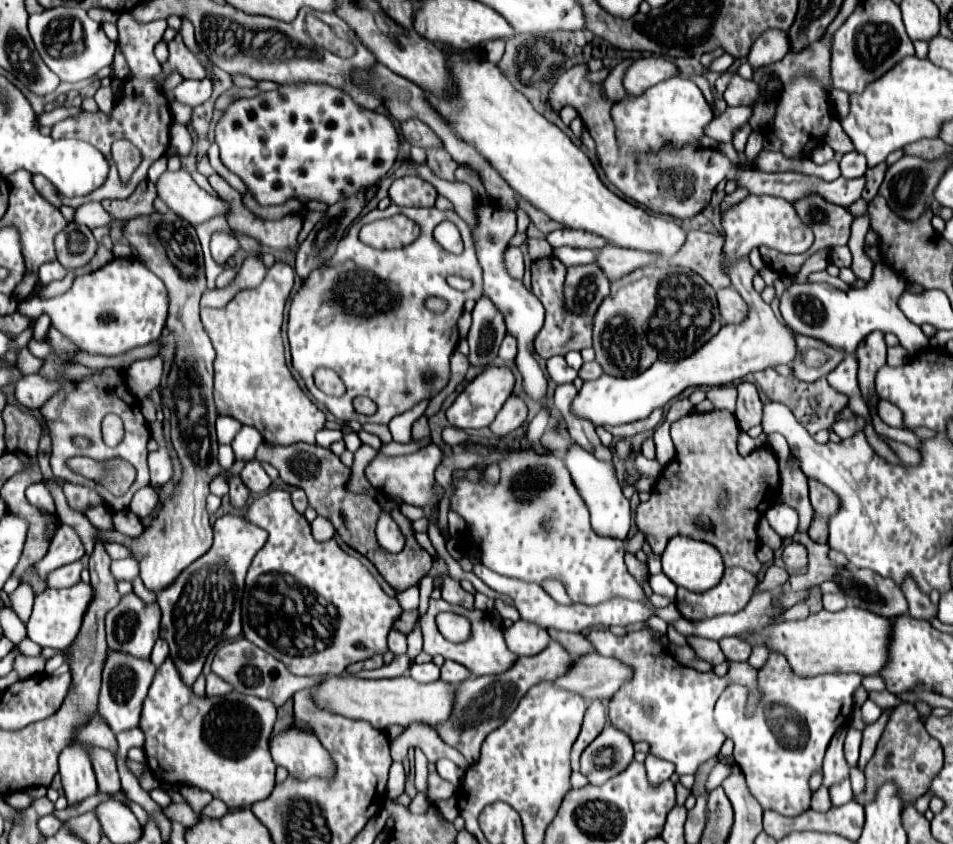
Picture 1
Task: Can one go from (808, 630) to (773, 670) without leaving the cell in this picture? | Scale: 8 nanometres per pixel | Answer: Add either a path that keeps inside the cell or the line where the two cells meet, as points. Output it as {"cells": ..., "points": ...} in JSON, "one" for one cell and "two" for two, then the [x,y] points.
{"cells":"two","points":[[770,653],[783,655],[787,659],[792,671],[800,677],[819,677],[828,673],[857,673],[862,677]]}

